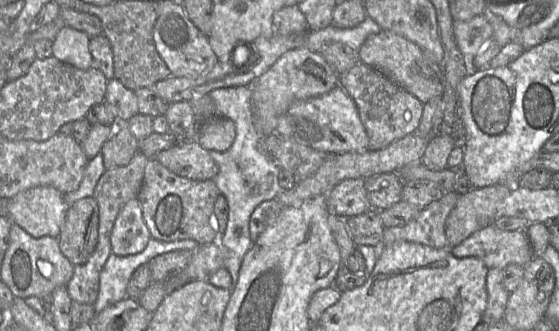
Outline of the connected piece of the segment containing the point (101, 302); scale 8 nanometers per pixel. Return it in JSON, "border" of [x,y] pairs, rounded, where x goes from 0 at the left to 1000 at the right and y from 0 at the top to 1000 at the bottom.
{"border":[[[270,719],[259,752],[231,773],[209,773],[202,761],[193,776],[177,834],[177,885],[166,918],[170,946],[225,900],[229,852],[242,816],[279,773],[317,755],[347,761],[356,737],[345,725],[293,731]]]}

